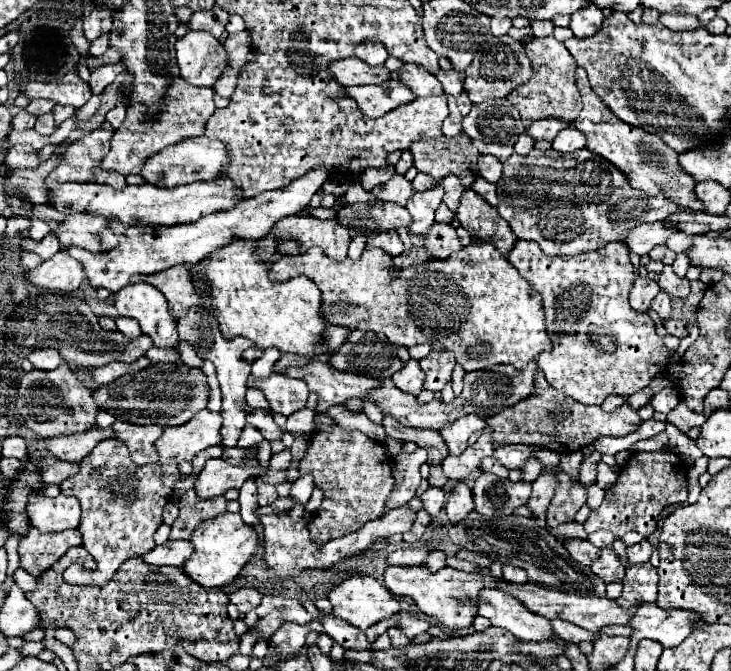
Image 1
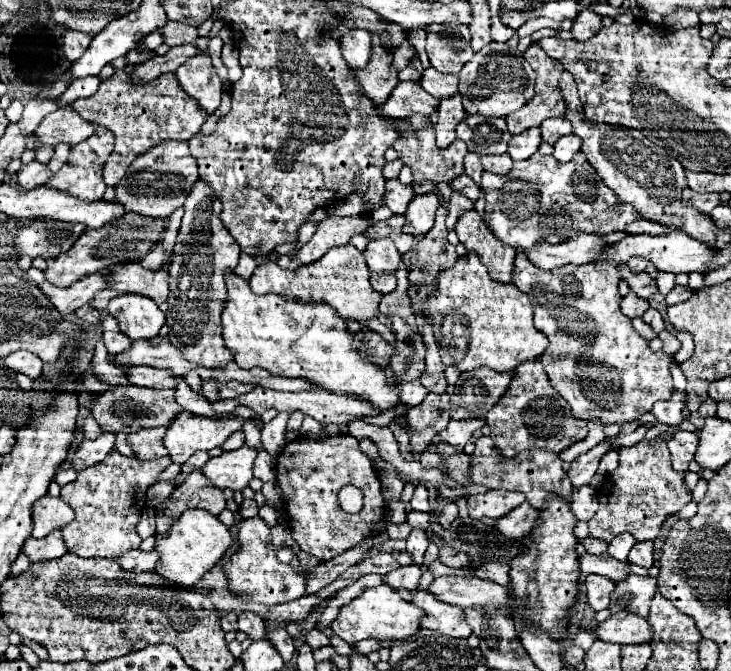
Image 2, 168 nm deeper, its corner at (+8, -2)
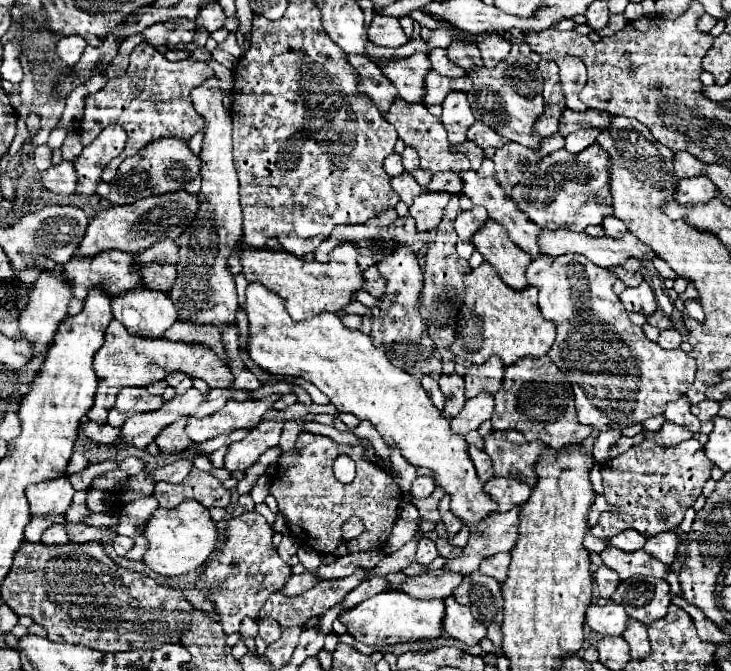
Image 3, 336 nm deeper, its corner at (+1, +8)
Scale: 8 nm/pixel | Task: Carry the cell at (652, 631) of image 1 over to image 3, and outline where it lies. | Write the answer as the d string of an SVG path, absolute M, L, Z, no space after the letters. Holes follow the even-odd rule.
M607 602L605 606L589 606L585 612L585 624L605 636L623 634L627 620L629 616L625 614L625 608L615 602Z

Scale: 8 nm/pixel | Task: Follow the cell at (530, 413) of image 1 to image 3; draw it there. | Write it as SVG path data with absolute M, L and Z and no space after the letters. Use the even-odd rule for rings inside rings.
M549 356L541 358L525 358L517 364L505 368L501 388L495 398L495 410L491 416L495 430L517 430L527 440L541 440L547 446L561 450L571 444L581 444L589 434L591 428L583 426L577 420L573 392L567 384L553 382L553 376L561 376L561 370L551 362Z

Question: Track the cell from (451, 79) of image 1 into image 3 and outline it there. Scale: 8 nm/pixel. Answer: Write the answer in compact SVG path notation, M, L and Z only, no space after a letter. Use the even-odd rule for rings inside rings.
M441 48L429 52L429 60L431 60L433 70L439 72L441 76L447 76L447 78L459 78L459 76L465 76L465 72L461 72L461 68L457 68L457 66L447 58L447 52L441 50Z

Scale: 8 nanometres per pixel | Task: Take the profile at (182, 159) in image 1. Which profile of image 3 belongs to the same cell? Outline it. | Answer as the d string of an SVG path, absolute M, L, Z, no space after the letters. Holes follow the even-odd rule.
M169 138L155 140L153 144L147 144L145 148L141 148L141 152L137 152L119 166L117 176L111 180L111 192L107 200L113 206L121 206L121 204L133 204L135 200L147 198L149 194L177 192L197 176L199 164L201 160L189 150L187 142L169 140Z

